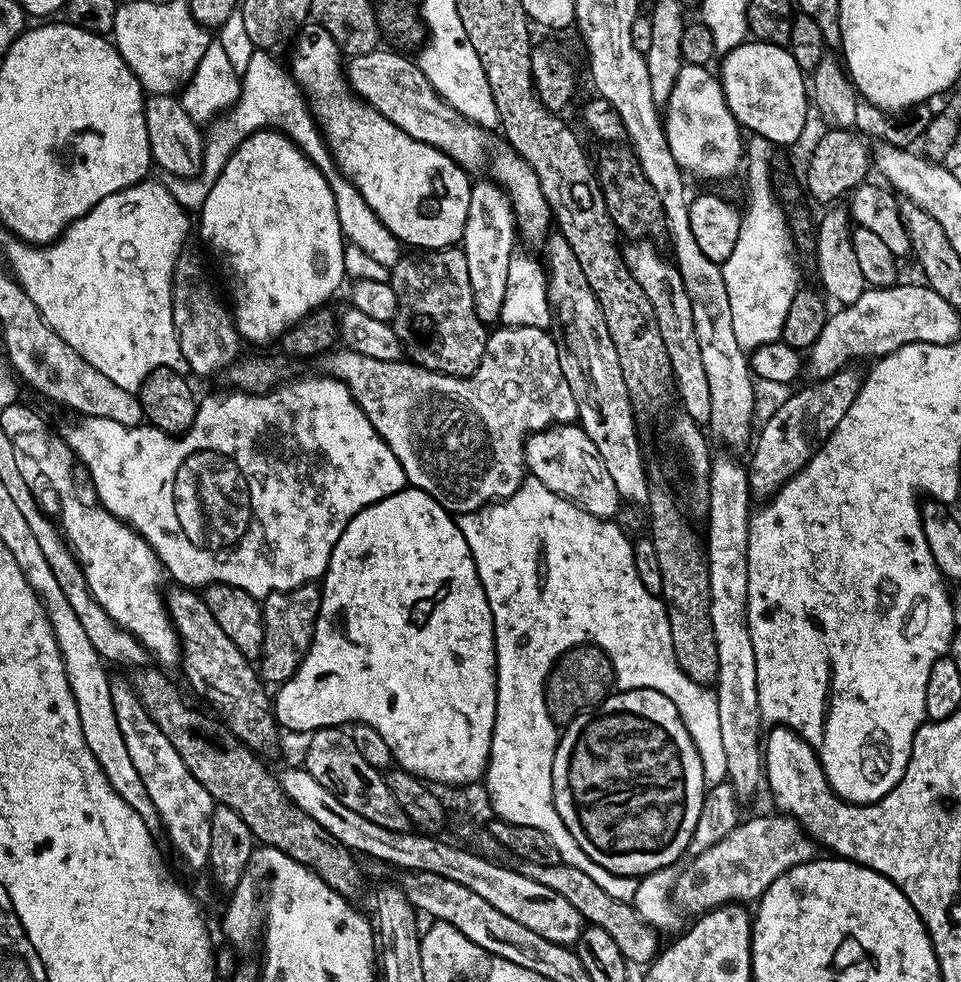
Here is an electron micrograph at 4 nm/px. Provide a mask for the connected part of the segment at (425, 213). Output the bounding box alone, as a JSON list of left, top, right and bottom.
[295,24,470,250]

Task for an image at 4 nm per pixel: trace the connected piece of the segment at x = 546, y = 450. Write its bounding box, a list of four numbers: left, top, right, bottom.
[524,423,622,520]

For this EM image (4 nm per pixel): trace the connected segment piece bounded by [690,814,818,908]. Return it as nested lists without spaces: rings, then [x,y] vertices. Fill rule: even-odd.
[[[775,814],[776,816],[756,816],[753,820],[745,819],[736,825],[722,842],[710,846],[705,852],[697,852],[691,857],[692,880],[704,880],[704,896],[708,896],[708,904],[713,908],[719,908],[716,900],[723,904],[729,902],[751,902],[759,901],[760,895],[786,870],[790,870],[795,864],[804,864],[807,860],[815,860],[818,856],[818,845],[811,836],[805,832],[804,827],[799,824],[793,816]]]

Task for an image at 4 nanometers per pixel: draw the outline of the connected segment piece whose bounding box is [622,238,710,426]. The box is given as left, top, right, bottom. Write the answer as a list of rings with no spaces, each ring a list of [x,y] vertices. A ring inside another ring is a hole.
[[[636,238],[625,243],[622,248],[624,261],[642,290],[646,290],[656,311],[658,330],[662,330],[662,342],[666,344],[666,354],[670,354],[674,392],[680,395],[680,404],[684,407],[681,408],[683,415],[704,426],[710,418],[710,382],[706,380],[702,353],[698,350],[698,338],[694,336],[690,298],[675,263],[671,259],[664,260],[663,254],[652,244],[655,243],[648,238]]]

